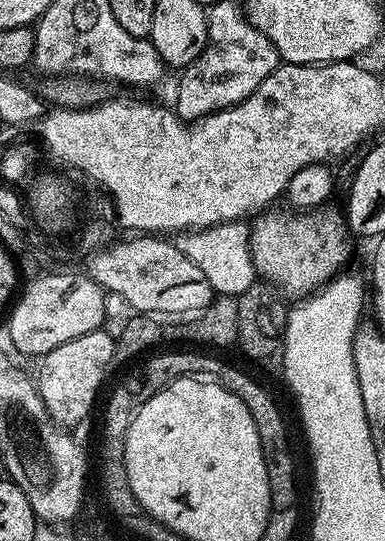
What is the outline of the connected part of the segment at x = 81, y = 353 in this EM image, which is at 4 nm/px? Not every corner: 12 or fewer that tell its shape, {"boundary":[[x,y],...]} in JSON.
{"boundary":[[84,333],[41,356],[38,392],[74,426],[98,399],[116,339]]}

